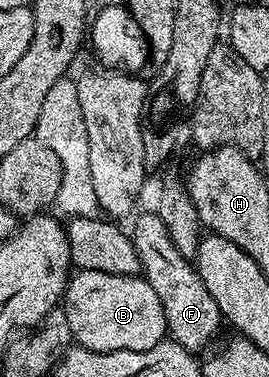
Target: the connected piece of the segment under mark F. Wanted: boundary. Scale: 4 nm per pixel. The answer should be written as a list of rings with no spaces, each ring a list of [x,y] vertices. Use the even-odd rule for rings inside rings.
[[[150,209],[143,215],[137,215],[133,216],[134,228],[129,228],[128,234],[136,249],[136,257],[140,259],[141,278],[152,285],[156,297],[160,297],[160,305],[164,305],[164,321],[169,338],[186,351],[197,352],[197,347],[208,346],[217,337],[218,330],[224,327],[220,309],[216,301],[212,301],[208,289],[204,289],[193,262],[181,256],[173,247],[160,217]]]

